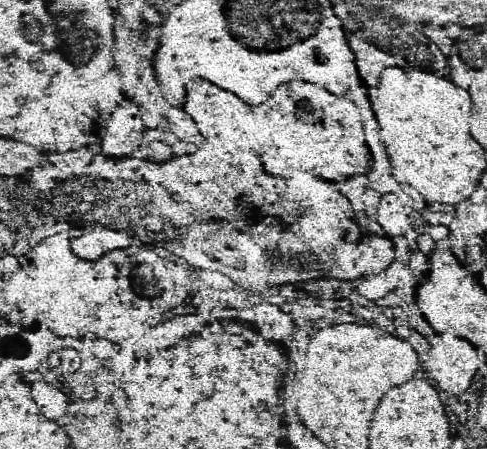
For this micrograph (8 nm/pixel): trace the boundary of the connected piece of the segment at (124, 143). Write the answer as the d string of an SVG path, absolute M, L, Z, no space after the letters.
M126 101L114 109L104 129L100 147L112 157L132 155L142 145L142 137L144 125L140 119L140 107L134 101Z

